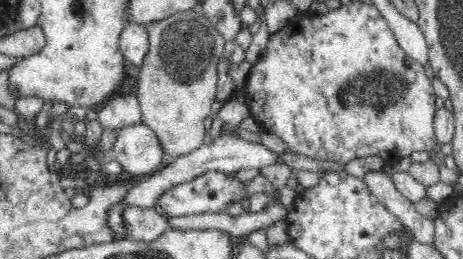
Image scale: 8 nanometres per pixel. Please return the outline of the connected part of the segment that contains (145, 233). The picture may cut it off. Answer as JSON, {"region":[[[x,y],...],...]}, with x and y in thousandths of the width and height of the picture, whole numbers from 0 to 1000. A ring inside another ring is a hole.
{"region":[[[274,799],[266,830],[268,888],[292,931],[324,938],[367,880],[356,826],[341,803]]]}

